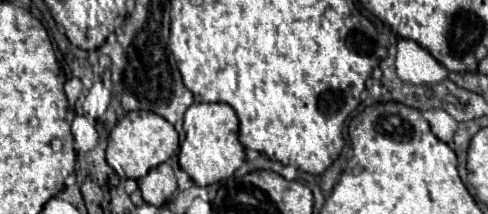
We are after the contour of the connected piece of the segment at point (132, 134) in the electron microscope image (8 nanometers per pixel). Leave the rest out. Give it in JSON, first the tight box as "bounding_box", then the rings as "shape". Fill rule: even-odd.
{"bounding_box":[106,111,178,179],"shape":[[[130,111],[118,119],[108,137],[106,161],[122,179],[140,179],[178,151],[178,133],[172,123],[150,111]]]}

